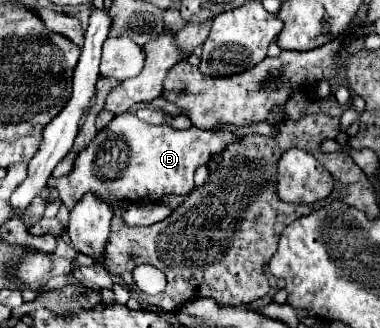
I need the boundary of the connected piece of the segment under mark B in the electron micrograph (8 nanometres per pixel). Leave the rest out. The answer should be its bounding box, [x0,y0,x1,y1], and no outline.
[48,113,240,209]

